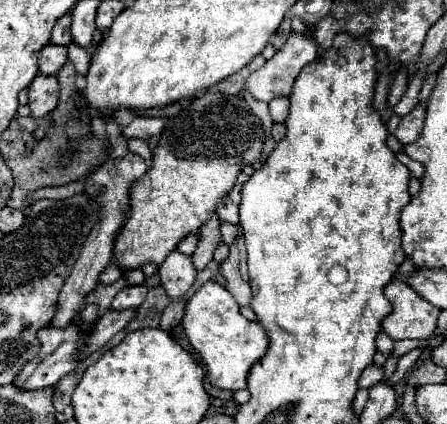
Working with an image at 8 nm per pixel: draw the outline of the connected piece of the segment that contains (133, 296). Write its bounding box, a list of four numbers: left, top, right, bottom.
[109,285,147,311]

